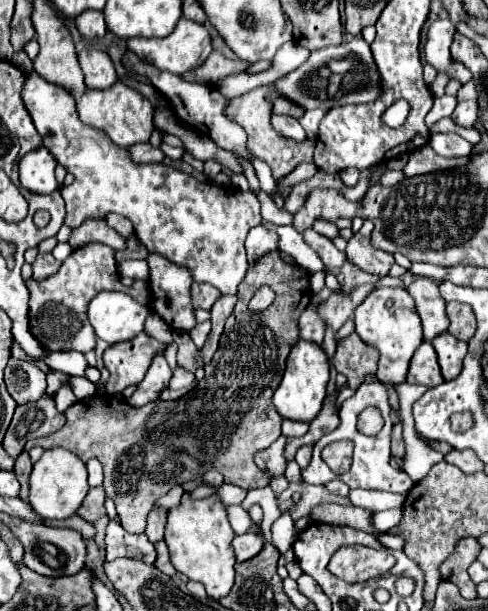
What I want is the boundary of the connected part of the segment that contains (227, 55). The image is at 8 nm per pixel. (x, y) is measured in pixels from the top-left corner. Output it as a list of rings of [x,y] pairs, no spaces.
[[[208,20],[204,25],[211,36],[213,50],[209,55],[209,59],[201,67],[197,67],[195,71],[187,71],[183,77],[187,81],[195,81],[197,79],[197,83],[217,83],[217,81],[221,81],[223,77],[227,77],[231,73],[245,71],[245,67],[249,63],[235,58],[236,55],[226,45]]]

